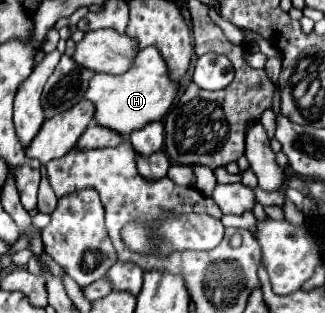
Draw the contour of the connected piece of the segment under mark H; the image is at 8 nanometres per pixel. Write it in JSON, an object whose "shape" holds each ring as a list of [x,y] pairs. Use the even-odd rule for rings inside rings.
{"shape":[[[146,47],[138,53],[136,63],[122,75],[96,73],[86,91],[86,99],[96,103],[96,121],[104,127],[128,135],[148,121],[160,121],[170,109],[180,83],[170,77],[170,69],[156,47]]]}

